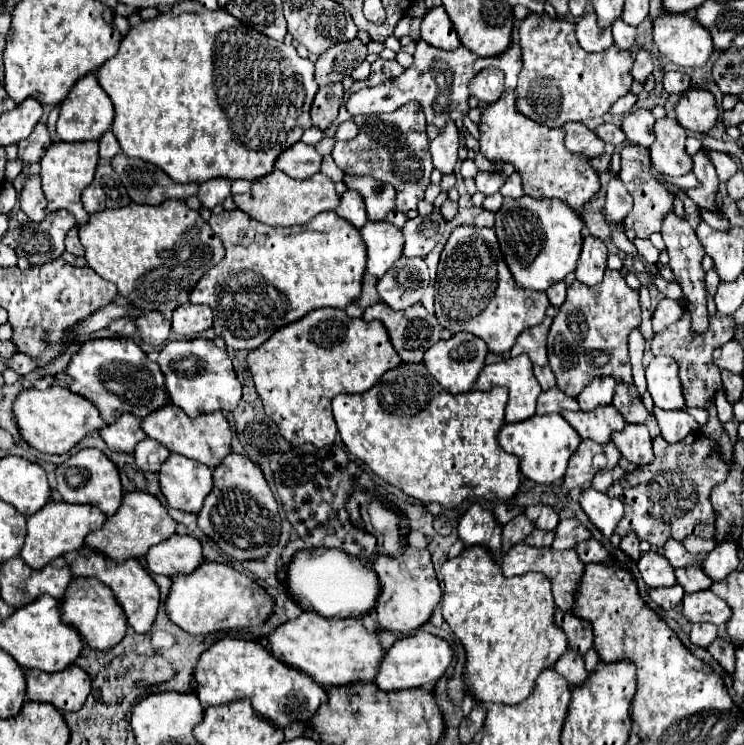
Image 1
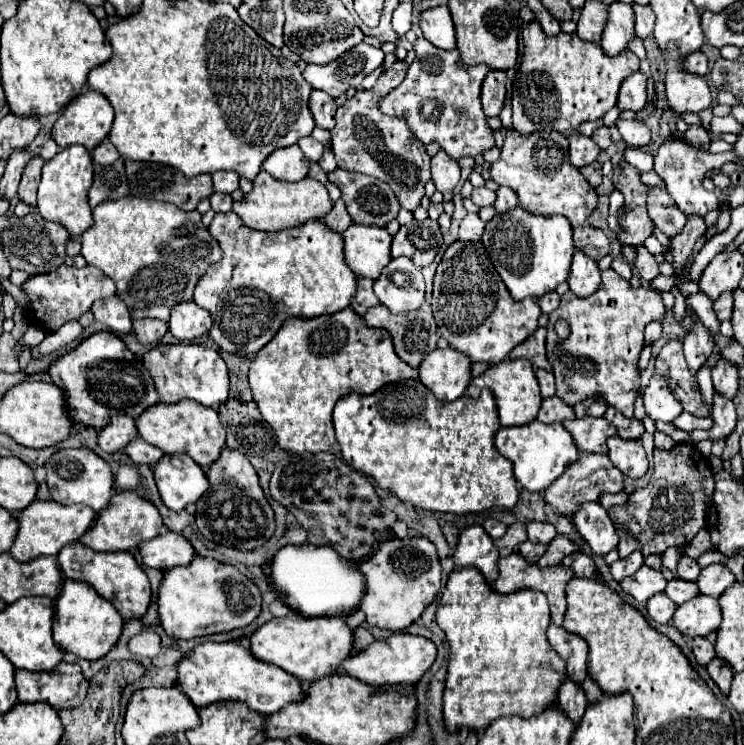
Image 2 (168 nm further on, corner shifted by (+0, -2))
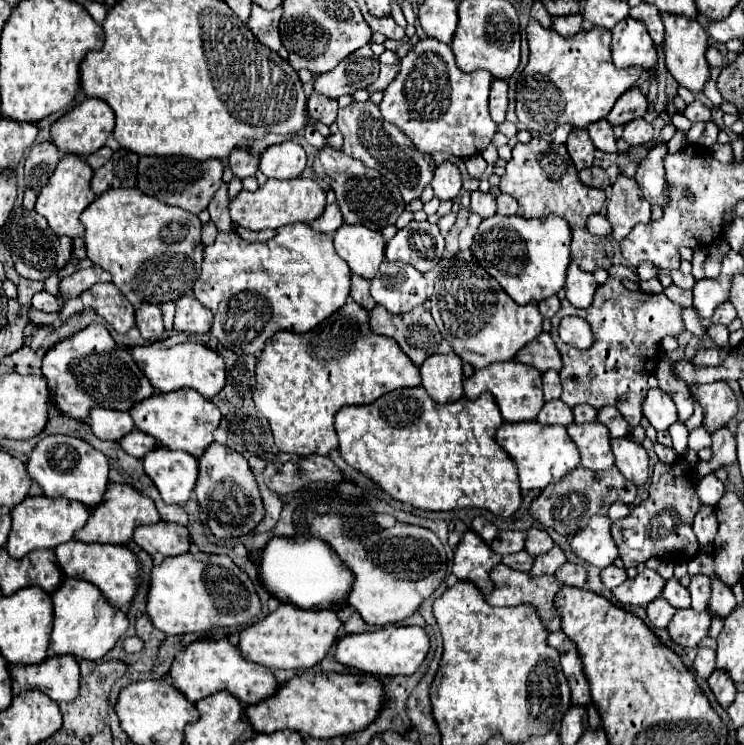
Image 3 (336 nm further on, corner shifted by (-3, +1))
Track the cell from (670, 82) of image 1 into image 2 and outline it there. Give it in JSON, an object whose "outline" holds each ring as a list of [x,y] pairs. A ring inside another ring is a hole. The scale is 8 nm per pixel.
{"outline":[[[695,52],[693,56],[687,56],[683,70],[697,74],[697,76],[705,76],[707,74],[707,56],[703,52]]]}

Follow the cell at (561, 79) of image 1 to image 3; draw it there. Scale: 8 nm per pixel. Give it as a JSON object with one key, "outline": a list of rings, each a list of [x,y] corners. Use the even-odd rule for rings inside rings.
{"outline":[[[530,19],[526,27],[526,37],[530,45],[530,61],[524,67],[518,85],[516,85],[516,117],[530,131],[540,135],[550,135],[558,125],[574,125],[588,127],[592,121],[604,119],[614,107],[616,99],[626,93],[642,75],[640,69],[616,69],[612,63],[612,31],[604,27],[592,27],[590,31],[582,31],[576,37],[562,37],[552,29],[544,29],[536,19]]]}

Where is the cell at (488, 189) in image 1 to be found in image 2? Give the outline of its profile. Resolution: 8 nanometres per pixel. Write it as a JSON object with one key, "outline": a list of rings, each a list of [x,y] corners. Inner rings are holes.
{"outline":[[[473,188],[473,194],[471,194],[471,200],[477,204],[477,206],[491,206],[495,202],[495,192],[489,190],[489,188]]]}

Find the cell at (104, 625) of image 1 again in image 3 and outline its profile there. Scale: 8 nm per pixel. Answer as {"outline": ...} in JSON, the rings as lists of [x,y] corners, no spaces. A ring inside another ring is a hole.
{"outline":[[[64,579],[60,589],[52,595],[52,609],[54,609],[54,623],[50,633],[50,651],[54,655],[72,653],[80,659],[102,659],[116,641],[126,633],[128,619],[126,613],[108,603],[108,599],[96,589],[96,585],[82,581],[82,579]]]}

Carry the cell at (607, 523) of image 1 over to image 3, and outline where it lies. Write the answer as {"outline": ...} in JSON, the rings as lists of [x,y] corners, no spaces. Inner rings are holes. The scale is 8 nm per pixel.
{"outline":[[[592,517],[592,521],[588,523],[588,529],[582,529],[570,541],[570,549],[582,561],[598,569],[612,565],[618,553],[616,553],[616,543],[612,543],[608,517]]]}

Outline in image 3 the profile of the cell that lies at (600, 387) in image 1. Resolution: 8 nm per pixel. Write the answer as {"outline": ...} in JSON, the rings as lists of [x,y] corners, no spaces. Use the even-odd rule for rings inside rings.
{"outline":[[[576,405],[574,407],[574,423],[592,423],[596,421],[596,409],[590,405]]]}

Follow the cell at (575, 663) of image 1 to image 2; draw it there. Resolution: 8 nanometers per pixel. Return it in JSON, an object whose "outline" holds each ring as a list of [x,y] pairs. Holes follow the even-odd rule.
{"outline":[[[569,676],[563,680],[559,688],[559,706],[565,710],[565,714],[577,724],[581,720],[585,708],[587,708],[587,696],[579,682],[573,682]]]}

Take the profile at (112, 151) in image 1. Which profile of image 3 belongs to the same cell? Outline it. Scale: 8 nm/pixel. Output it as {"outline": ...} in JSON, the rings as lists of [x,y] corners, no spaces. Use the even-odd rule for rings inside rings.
{"outline":[[[102,147],[102,149],[98,149],[96,153],[88,155],[88,157],[86,157],[86,163],[88,163],[92,169],[100,169],[100,165],[104,165],[110,155],[112,155],[112,149],[110,149],[110,147]]]}

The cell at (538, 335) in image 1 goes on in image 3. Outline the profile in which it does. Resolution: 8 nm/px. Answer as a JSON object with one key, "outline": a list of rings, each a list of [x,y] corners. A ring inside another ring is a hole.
{"outline":[[[542,333],[536,341],[528,343],[524,349],[520,349],[520,353],[516,355],[516,361],[524,363],[524,365],[532,365],[540,373],[544,373],[548,369],[554,369],[554,371],[562,369],[562,357],[548,333]]]}

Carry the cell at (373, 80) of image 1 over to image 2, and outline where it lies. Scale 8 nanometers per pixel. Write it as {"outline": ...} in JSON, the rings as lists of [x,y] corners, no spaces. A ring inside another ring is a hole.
{"outline":[[[397,60],[389,70],[385,70],[373,88],[359,90],[355,98],[351,98],[345,106],[337,110],[337,124],[333,128],[333,152],[339,168],[369,174],[385,180],[395,196],[399,198],[401,208],[415,210],[425,196],[425,182],[431,178],[429,172],[429,154],[425,144],[417,140],[417,136],[409,130],[403,118],[383,116],[377,110],[377,100],[385,96],[385,92],[397,88],[405,78],[407,62]]]}

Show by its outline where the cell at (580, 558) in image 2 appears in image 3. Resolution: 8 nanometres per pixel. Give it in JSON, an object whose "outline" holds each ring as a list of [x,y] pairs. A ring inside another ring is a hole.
{"outline":[[[566,563],[556,571],[556,579],[562,585],[572,585],[572,587],[584,587],[586,585],[586,569],[582,565],[572,565]]]}

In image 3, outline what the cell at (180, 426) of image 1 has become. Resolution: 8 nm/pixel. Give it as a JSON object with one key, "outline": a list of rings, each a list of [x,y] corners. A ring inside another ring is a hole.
{"outline":[[[178,389],[172,393],[152,395],[152,397],[140,401],[138,405],[134,405],[128,413],[130,413],[136,429],[152,435],[164,447],[192,453],[196,459],[202,457],[204,449],[214,441],[212,431],[218,427],[218,423],[222,419],[218,407],[210,399],[196,393],[194,389]]]}

